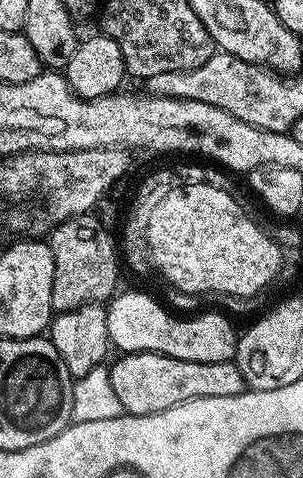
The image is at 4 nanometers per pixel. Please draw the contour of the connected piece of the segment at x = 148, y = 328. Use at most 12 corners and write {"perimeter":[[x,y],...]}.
{"perimeter":[[147,292],[105,308],[120,353],[234,361],[237,328],[222,311],[184,318]]}

